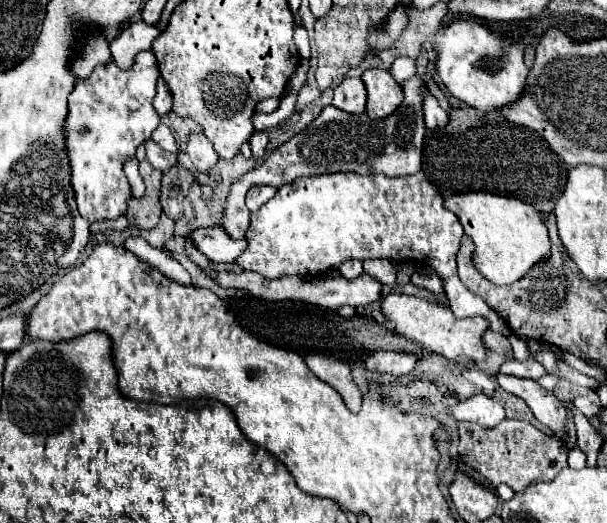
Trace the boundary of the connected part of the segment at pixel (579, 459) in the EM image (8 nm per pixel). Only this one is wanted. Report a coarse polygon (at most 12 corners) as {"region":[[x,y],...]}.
{"region":[[578,448],[570,450],[568,466],[574,470],[586,466],[586,456]]}

